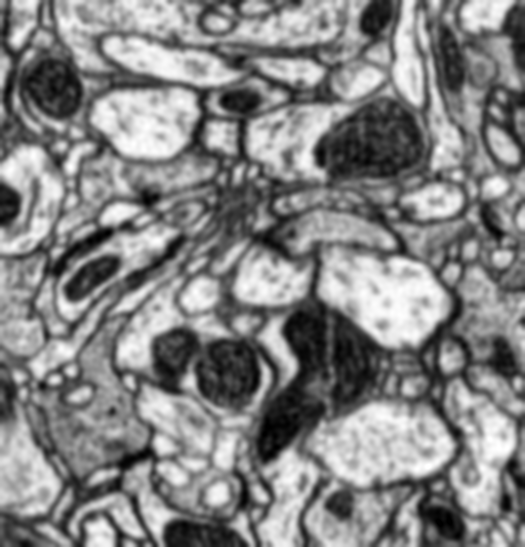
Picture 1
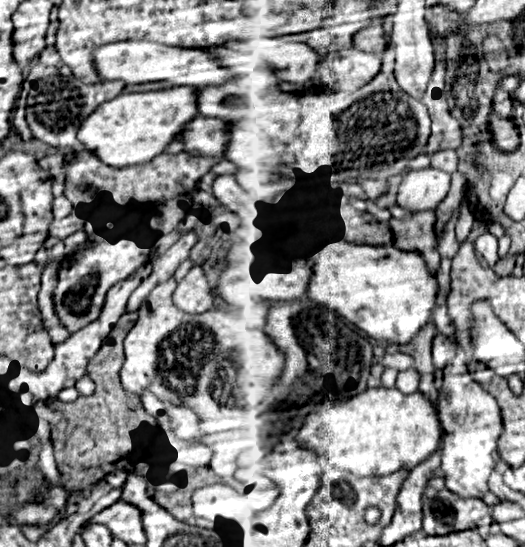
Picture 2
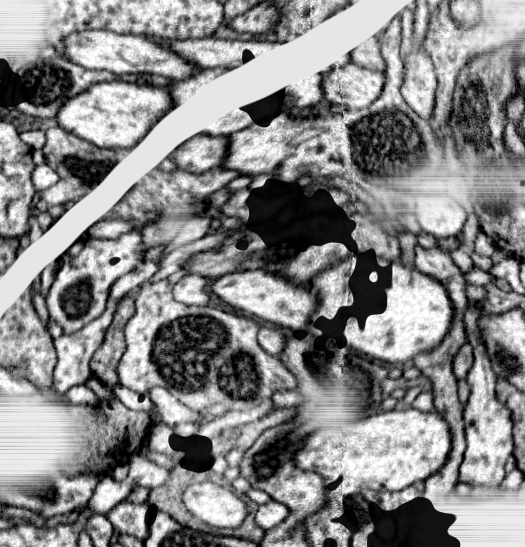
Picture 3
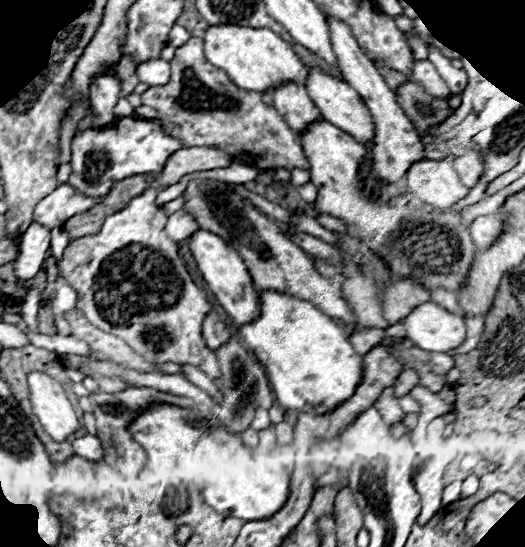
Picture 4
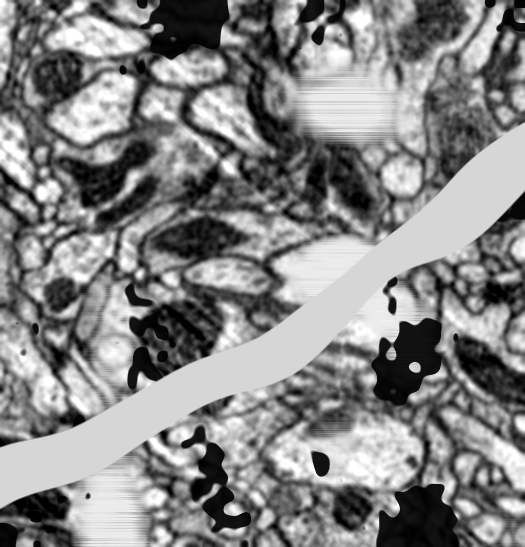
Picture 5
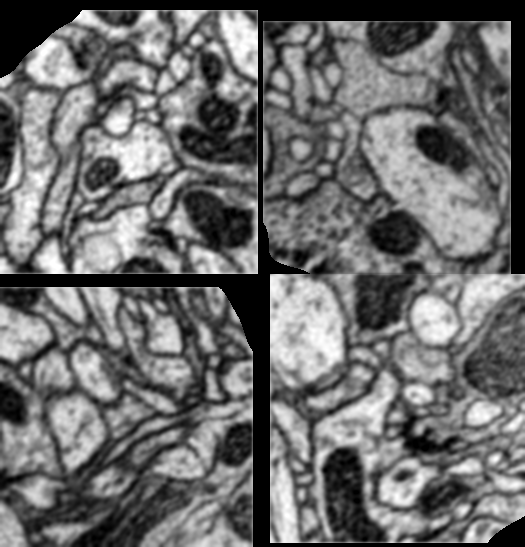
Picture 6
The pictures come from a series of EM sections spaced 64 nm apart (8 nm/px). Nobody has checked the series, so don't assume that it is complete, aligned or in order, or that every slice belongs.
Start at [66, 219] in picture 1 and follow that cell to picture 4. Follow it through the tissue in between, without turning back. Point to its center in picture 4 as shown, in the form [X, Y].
[199, 104]

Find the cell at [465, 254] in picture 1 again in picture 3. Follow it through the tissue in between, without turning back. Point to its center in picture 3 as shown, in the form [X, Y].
[484, 244]

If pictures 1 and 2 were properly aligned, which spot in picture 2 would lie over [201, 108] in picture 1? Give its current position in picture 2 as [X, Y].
[202, 107]

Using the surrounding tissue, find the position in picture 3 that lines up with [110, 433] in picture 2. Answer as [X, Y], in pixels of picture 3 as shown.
[112, 428]

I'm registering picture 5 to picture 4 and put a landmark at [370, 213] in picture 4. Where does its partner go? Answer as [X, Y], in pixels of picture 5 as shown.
[303, 136]

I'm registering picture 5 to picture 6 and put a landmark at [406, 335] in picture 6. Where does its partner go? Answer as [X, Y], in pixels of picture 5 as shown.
[396, 199]

